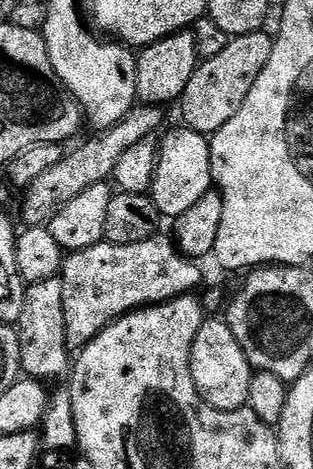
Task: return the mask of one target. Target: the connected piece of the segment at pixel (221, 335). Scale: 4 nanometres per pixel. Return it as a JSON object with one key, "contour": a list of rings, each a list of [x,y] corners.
{"contour":[[[205,319],[204,325],[198,330],[192,347],[191,370],[200,397],[210,406],[223,412],[239,412],[247,405],[254,369],[238,338],[234,338],[230,326],[223,319]]]}

